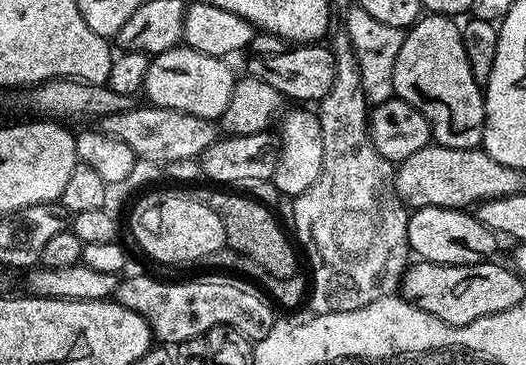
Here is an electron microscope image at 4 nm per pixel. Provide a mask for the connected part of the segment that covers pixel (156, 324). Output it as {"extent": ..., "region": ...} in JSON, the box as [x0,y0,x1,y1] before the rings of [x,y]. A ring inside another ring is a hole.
{"extent":[122,274,278,344],"region":[[[137,274],[133,282],[122,277],[122,291],[133,286],[131,305],[136,314],[142,314],[154,331],[162,330],[177,344],[191,338],[201,338],[216,326],[241,326],[240,333],[250,340],[264,340],[274,333],[273,321],[278,311],[260,285],[241,276],[225,276],[222,282],[181,282],[163,284],[157,278]],[[274,310],[274,311],[273,311]]]}

